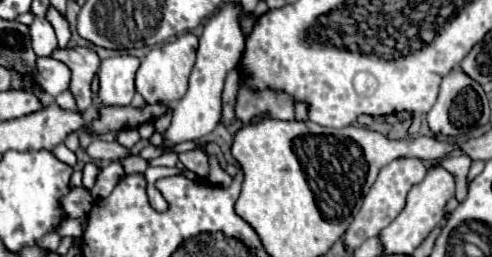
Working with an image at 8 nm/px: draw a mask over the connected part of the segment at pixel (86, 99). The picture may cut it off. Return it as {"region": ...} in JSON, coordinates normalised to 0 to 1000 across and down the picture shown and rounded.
{"region":[[[150,179],[150,187],[130,187],[130,195],[110,195],[106,218],[118,226],[122,241],[130,241],[146,272],[142,350],[159,381],[159,428],[171,436],[175,459],[183,459],[183,436],[191,412],[183,327],[203,257],[199,210],[187,187]]]}

